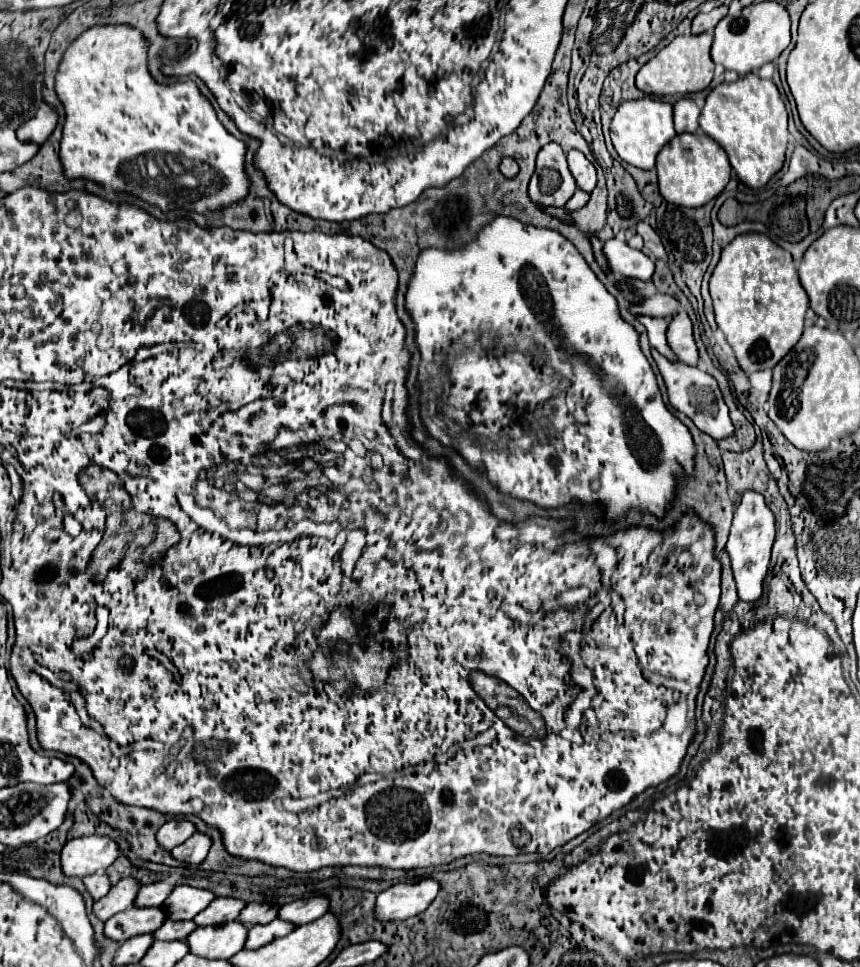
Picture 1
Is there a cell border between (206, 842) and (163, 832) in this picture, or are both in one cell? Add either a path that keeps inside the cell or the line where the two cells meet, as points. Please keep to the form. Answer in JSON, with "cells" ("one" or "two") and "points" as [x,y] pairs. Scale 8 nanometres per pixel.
{"cells":"two","points":[[171,852],[174,847],[182,845],[184,841],[187,841],[197,832]]}

